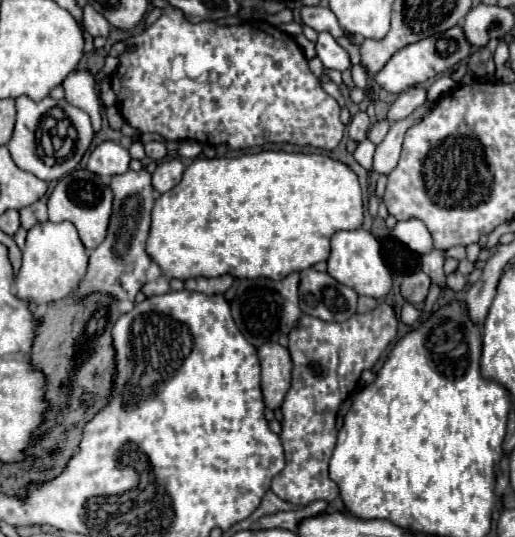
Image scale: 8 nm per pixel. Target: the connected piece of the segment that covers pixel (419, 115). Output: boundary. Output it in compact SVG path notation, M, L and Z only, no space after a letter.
M425 101L421 107L417 107L409 117L401 119L401 121L395 121L389 129L389 133L385 135L385 139L377 145L377 151L375 151L375 161L373 161L373 169L377 173L391 173L399 161L399 155L401 155L401 145L403 145L403 135L409 127L417 125L423 117L429 115L433 103L431 101Z

